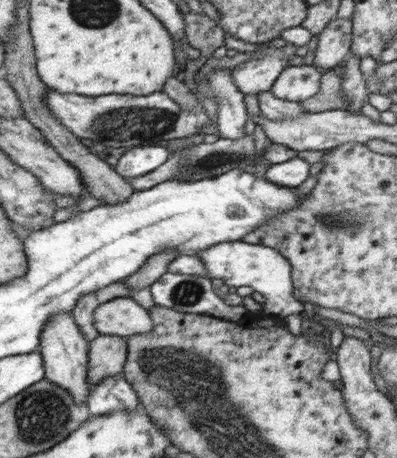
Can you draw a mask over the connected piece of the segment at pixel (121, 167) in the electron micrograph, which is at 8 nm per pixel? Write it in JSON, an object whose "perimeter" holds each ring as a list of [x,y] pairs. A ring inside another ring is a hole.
{"perimeter":[[[142,144],[125,152],[114,169],[125,179],[137,178],[153,172],[165,164],[171,152],[158,144]]]}

